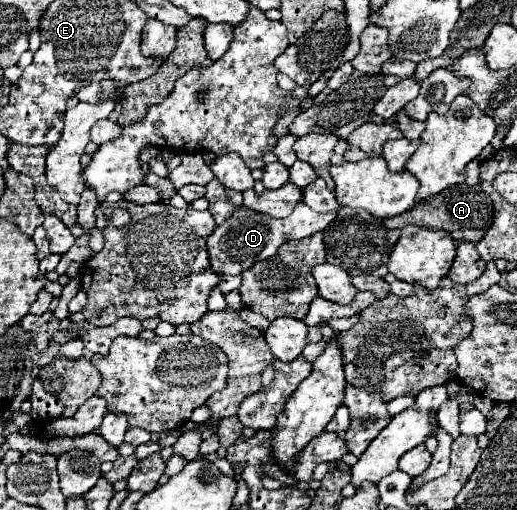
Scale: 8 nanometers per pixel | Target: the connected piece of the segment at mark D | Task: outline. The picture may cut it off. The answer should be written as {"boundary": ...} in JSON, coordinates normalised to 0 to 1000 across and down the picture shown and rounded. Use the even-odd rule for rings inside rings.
{"boundary":[[[578,396],[567,416],[555,427],[516,427],[513,420],[458,408],[443,431],[435,431],[427,443],[416,447],[416,455],[400,467],[400,494],[408,529],[424,541],[431,537],[466,537],[470,529],[485,525],[493,514],[513,510],[536,494],[536,486],[547,475],[571,471],[571,467],[594,467],[613,455],[625,455],[644,431],[652,427],[652,416],[617,420]]]}

